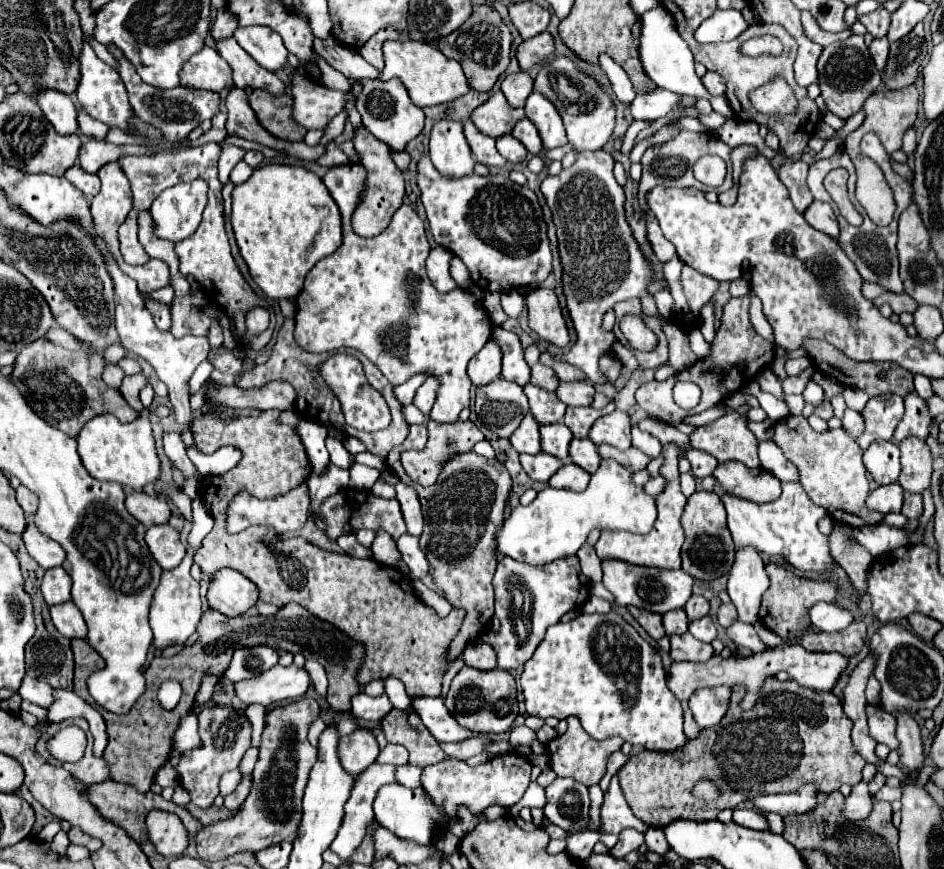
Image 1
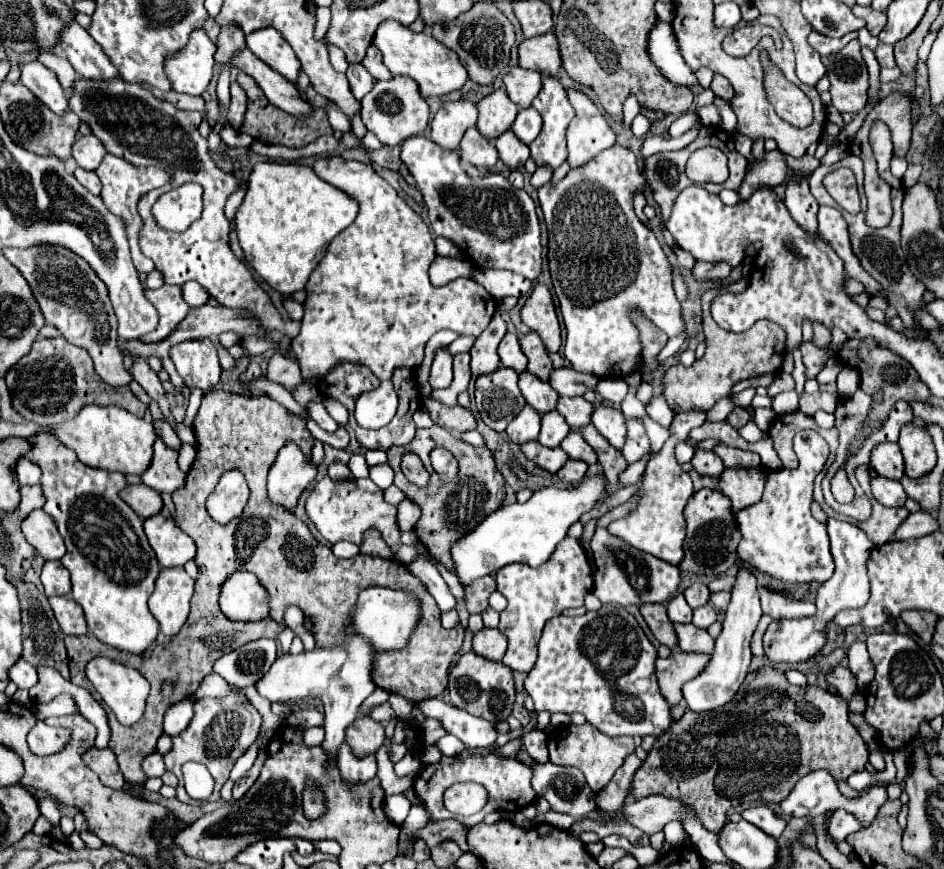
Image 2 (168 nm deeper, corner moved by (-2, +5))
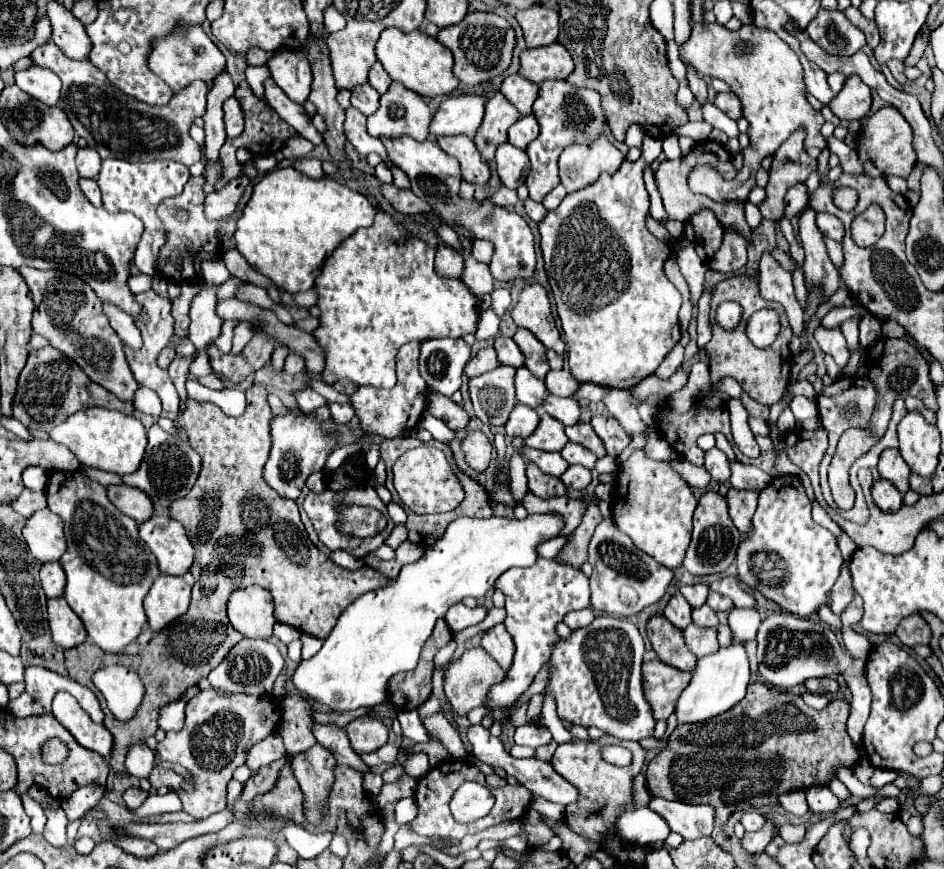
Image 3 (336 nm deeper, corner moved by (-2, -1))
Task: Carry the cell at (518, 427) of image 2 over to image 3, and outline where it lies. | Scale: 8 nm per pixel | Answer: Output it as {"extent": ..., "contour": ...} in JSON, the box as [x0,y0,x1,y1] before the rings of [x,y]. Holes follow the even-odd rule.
{"extent":[505,403,539,439],"contour":[[[521,403],[515,405],[515,409],[511,411],[509,415],[509,421],[505,425],[505,431],[507,431],[507,437],[523,437],[527,439],[539,425],[539,415],[535,409],[529,409],[529,407],[523,407]]]}

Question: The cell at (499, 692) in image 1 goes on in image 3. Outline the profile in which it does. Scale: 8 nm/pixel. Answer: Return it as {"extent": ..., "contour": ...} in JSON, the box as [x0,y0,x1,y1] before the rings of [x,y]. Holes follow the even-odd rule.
{"extent":[445,647,505,715],"contour":[[[481,647],[469,649],[469,651],[463,653],[461,659],[451,663],[451,667],[447,669],[445,695],[447,695],[447,699],[449,699],[455,713],[467,715],[471,709],[485,705],[487,697],[489,697],[489,689],[495,683],[501,683],[503,679],[505,679],[505,671],[495,663],[495,659],[491,659]]]}

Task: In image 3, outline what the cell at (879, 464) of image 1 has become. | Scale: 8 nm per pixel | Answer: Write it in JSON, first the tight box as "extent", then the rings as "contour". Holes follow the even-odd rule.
{"extent":[879,449,909,493],"contour":[[[885,449],[879,459],[879,475],[887,481],[891,481],[901,493],[907,493],[909,489],[909,467],[903,463],[903,457],[899,455],[899,449]]]}

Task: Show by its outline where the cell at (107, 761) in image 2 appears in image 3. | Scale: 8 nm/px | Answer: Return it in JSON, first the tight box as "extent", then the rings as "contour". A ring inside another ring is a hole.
{"extent":[123,789,147,809],"contour":[[[127,789],[127,791],[123,793],[123,801],[125,801],[125,805],[127,805],[129,809],[137,809],[145,799],[147,799],[147,793],[141,791],[141,789]]]}

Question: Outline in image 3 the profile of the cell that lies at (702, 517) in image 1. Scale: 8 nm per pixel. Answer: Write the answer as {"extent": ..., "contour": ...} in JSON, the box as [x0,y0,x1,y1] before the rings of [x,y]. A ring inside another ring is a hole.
{"extent":[683,491,741,577],"contour":[[[707,491],[695,509],[693,515],[693,539],[687,549],[687,557],[683,561],[683,567],[697,577],[703,575],[715,575],[729,569],[729,565],[735,561],[735,553],[741,543],[741,533],[733,525],[729,513],[727,513],[727,501],[723,495],[715,491]]]}

